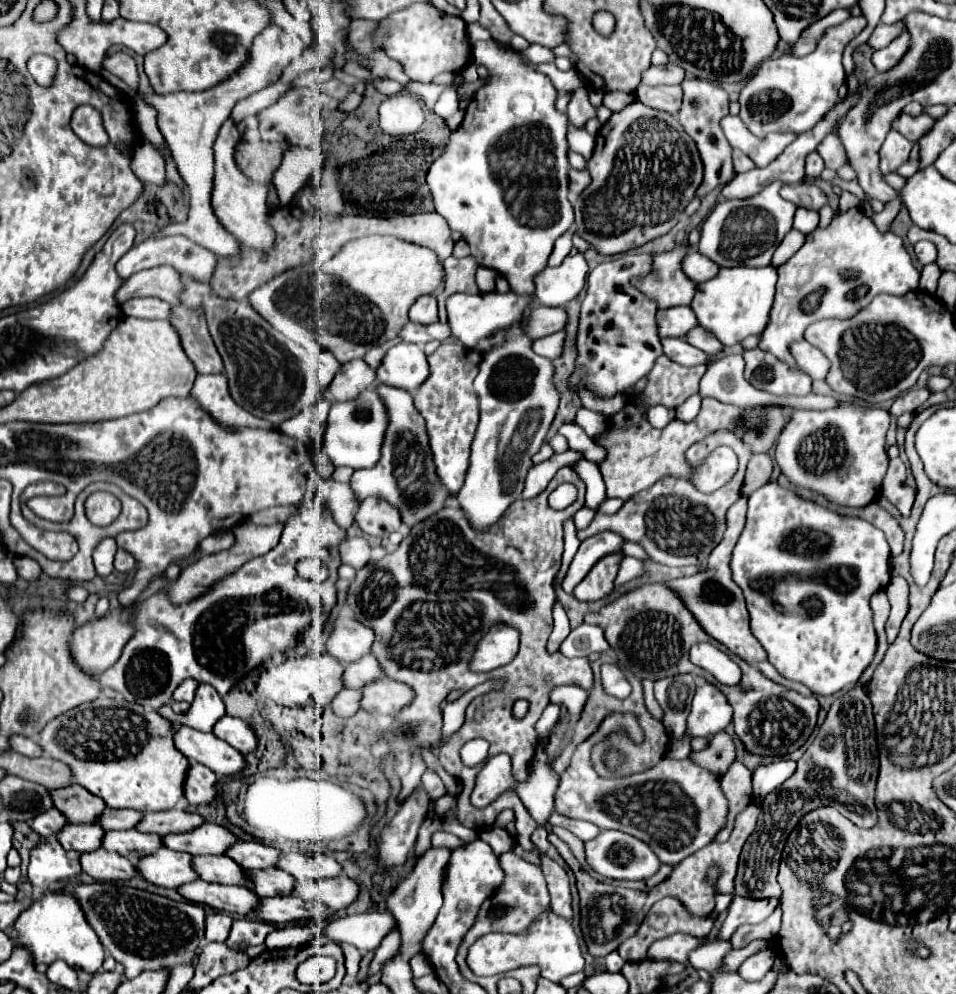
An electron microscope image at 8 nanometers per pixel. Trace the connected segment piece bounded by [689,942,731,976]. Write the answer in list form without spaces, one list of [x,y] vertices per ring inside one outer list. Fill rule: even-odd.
[[[705,944],[695,948],[689,954],[689,964],[691,966],[701,966],[703,970],[707,970],[711,976],[715,976],[719,960],[723,960],[723,956],[731,950],[731,944]]]

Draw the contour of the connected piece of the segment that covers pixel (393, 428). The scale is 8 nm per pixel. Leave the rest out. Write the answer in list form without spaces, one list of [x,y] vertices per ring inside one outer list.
[[[375,382],[373,388],[375,388],[375,392],[379,392],[379,396],[381,396],[381,400],[383,400],[383,404],[387,408],[389,426],[387,426],[387,432],[385,432],[385,440],[383,440],[379,462],[373,468],[355,470],[353,476],[351,476],[351,488],[355,490],[359,500],[365,500],[367,496],[375,494],[375,496],[385,498],[387,502],[395,504],[395,508],[399,508],[399,512],[403,516],[403,522],[407,526],[411,526],[411,524],[417,524],[419,520],[435,514],[435,510],[443,508],[445,500],[449,498],[449,492],[439,484],[439,478],[437,478],[437,486],[435,486],[435,466],[433,466],[433,460],[431,460],[429,440],[427,440],[427,432],[425,432],[425,420],[419,414],[419,410],[415,408],[413,394],[403,390],[403,388],[393,388],[393,386],[387,386],[387,384],[381,384],[381,382]]]

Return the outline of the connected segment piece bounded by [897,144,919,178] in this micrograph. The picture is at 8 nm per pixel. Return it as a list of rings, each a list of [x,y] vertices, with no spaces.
[[[915,144],[915,146],[913,146],[913,152],[911,152],[911,156],[909,156],[909,160],[897,168],[897,174],[903,176],[903,178],[911,176],[911,174],[917,170],[917,162],[919,162],[919,152],[917,152],[917,144]]]

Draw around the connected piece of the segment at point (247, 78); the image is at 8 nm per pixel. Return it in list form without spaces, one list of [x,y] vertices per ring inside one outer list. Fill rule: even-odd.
[[[269,24],[251,44],[249,48],[249,58],[247,62],[227,80],[219,82],[217,86],[203,90],[203,92],[175,92],[175,94],[139,94],[137,90],[131,90],[121,78],[113,76],[111,72],[107,72],[105,68],[99,70],[99,74],[117,90],[125,92],[131,100],[141,98],[145,104],[149,104],[151,108],[157,110],[157,126],[165,138],[165,144],[173,156],[173,162],[185,182],[186,190],[190,199],[189,218],[183,224],[170,224],[152,234],[152,237],[164,237],[179,234],[187,236],[191,240],[195,240],[197,244],[201,244],[203,248],[211,250],[215,256],[223,258],[223,256],[237,256],[239,254],[239,242],[235,240],[235,236],[227,234],[227,230],[219,224],[219,220],[213,214],[211,208],[211,188],[213,188],[213,142],[215,136],[221,128],[221,124],[229,118],[233,106],[247,98],[249,94],[263,90],[271,84],[275,84],[281,74],[283,68],[287,68],[293,60],[293,40],[291,36],[279,28],[277,24]]]

